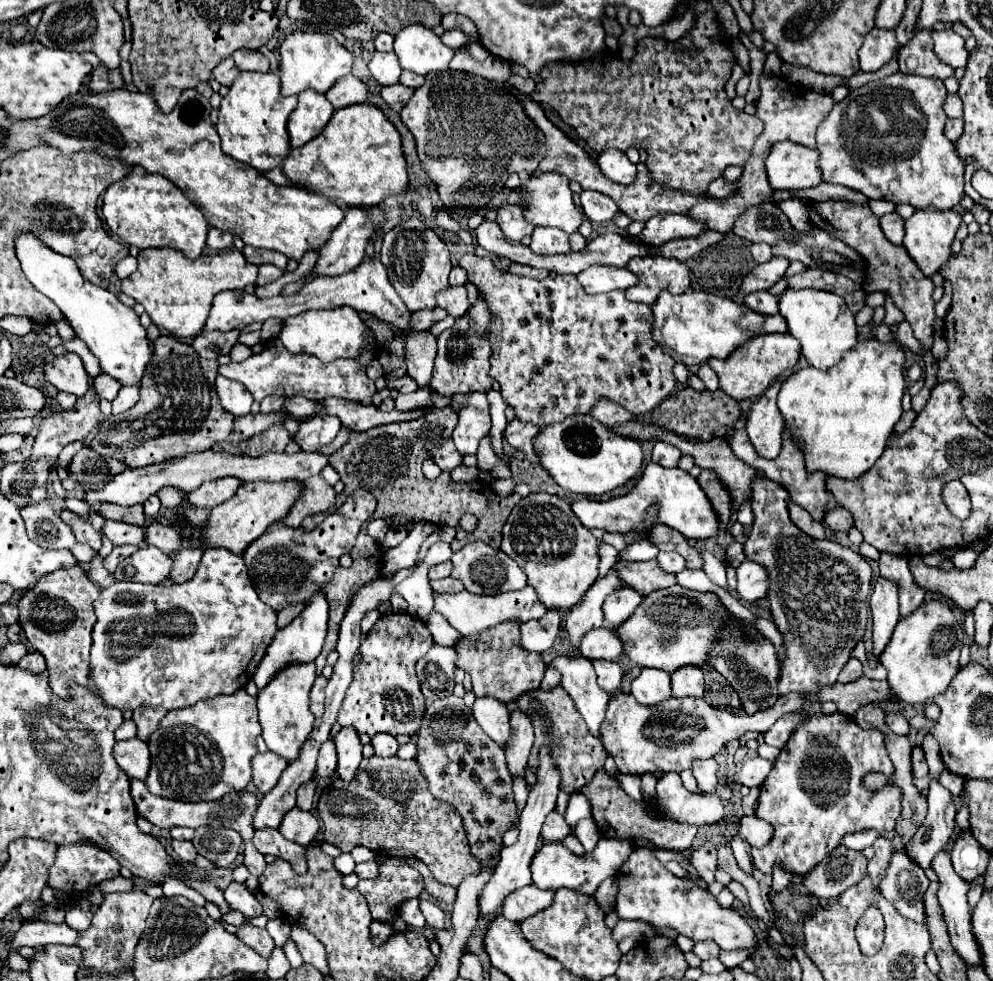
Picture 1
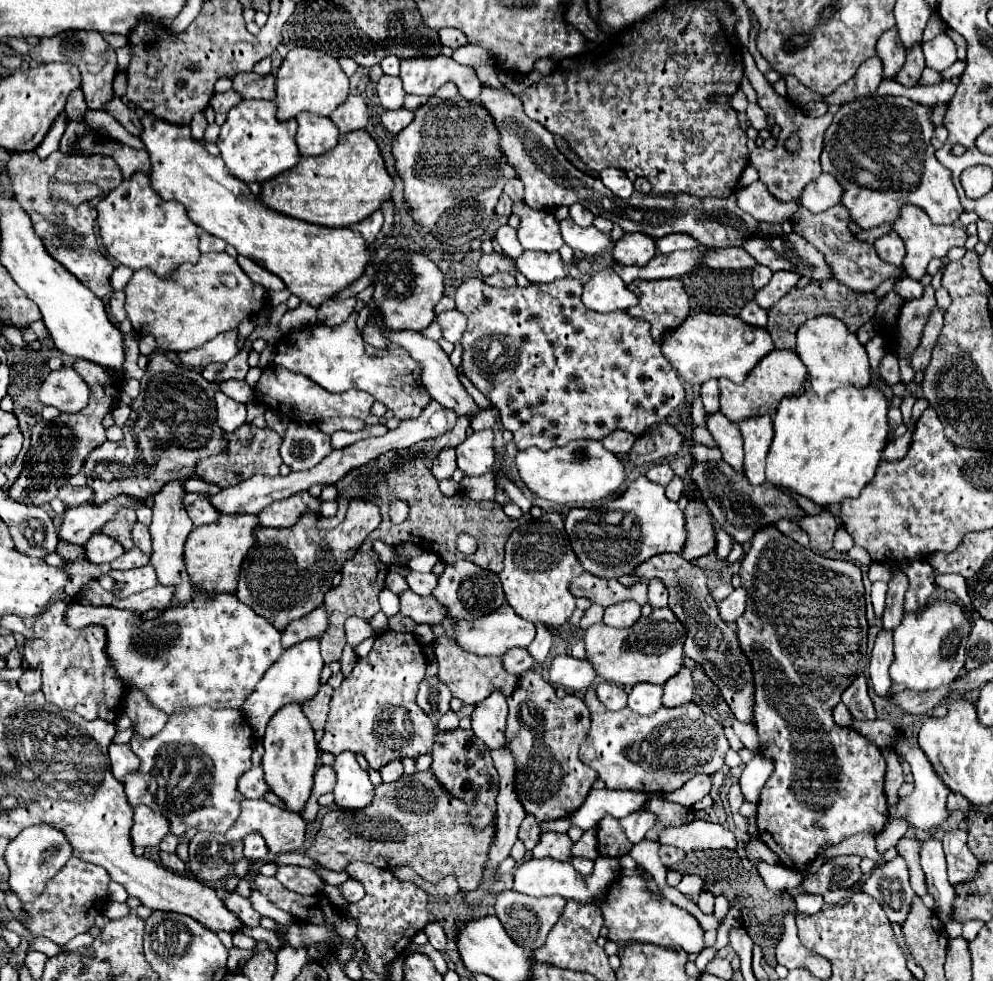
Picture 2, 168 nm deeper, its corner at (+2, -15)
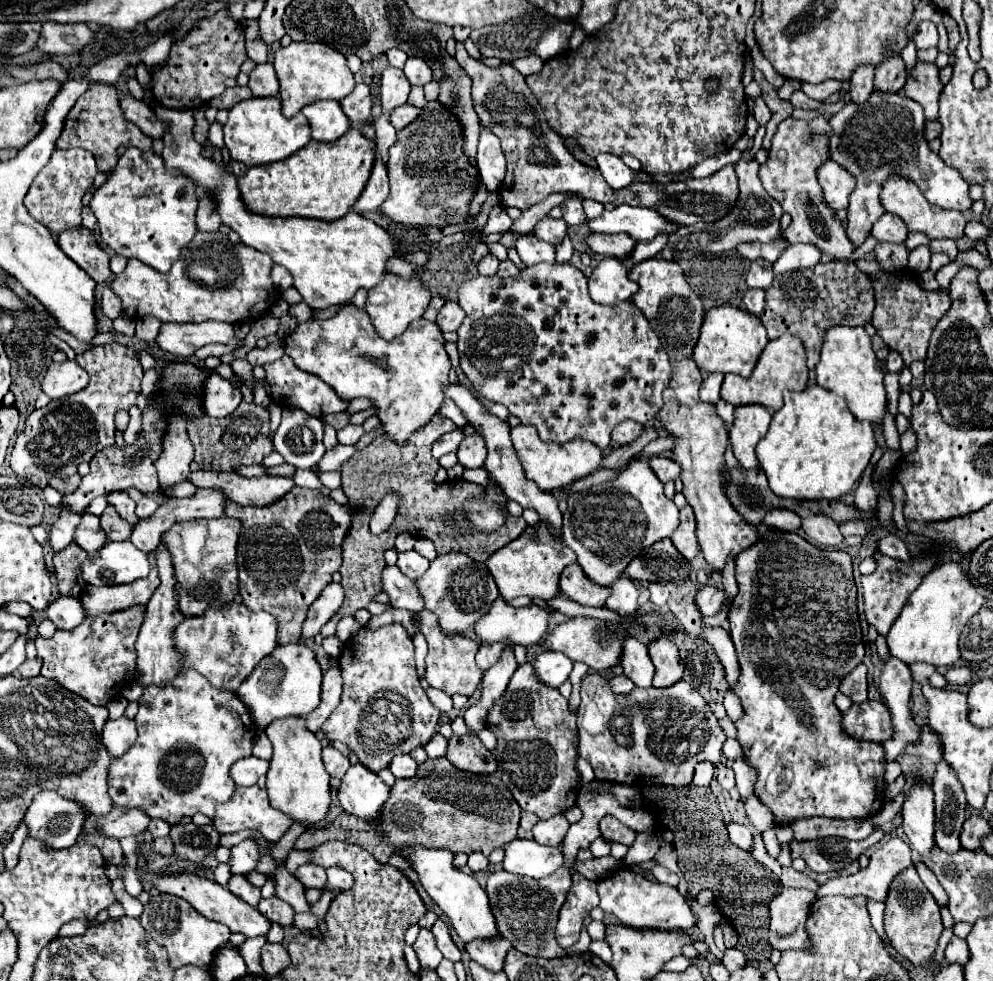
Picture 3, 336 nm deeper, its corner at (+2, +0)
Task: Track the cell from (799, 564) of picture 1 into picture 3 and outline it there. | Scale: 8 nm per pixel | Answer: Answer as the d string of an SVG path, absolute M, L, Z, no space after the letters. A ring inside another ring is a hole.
M765 530L761 540L753 544L751 548L743 550L737 560L735 560L735 578L739 584L739 594L731 606L729 612L729 634L737 650L737 660L741 674L729 690L741 700L743 706L743 716L735 722L737 728L737 740L743 748L743 758L749 766L755 768L757 772L757 782L755 782L755 796L773 810L775 822L779 826L789 824L799 818L811 818L811 816L825 816L825 818L857 818L865 820L875 816L881 806L883 806L883 796L885 796L885 756L883 756L883 746L881 744L863 744L859 740L851 740L851 736L843 736L843 728L839 728L839 716L841 712L833 704L833 698L839 690L841 680L863 660L865 646L861 642L861 626L857 618L857 586L853 580L853 568L851 568L851 556L847 552L839 550L819 550L811 546L807 540L803 540L795 532L779 532L779 530Z

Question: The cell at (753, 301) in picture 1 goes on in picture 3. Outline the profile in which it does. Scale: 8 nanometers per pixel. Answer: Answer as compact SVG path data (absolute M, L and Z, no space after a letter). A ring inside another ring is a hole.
M747 290L743 296L743 304L749 314L759 316L761 310L765 308L765 292L763 290Z

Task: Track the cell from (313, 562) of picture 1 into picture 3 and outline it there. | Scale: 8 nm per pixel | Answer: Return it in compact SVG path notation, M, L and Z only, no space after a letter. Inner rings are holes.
M293 488L277 502L255 508L239 506L235 502L225 504L225 516L239 516L241 532L237 544L239 564L239 596L251 612L269 612L277 620L277 644L293 644L301 640L301 626L307 618L309 606L319 598L321 590L331 582L331 576L341 568L341 542L351 526L351 510L325 498L319 490Z

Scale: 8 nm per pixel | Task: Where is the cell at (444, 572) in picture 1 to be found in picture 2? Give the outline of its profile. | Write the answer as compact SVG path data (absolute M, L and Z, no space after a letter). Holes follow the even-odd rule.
M411 571L405 579L407 579L411 591L415 591L417 595L431 595L433 589L437 587L437 577L433 573L415 573L415 571Z

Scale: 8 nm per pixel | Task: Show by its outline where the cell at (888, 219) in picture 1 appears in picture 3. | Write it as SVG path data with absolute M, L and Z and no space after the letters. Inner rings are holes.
M885 212L875 224L871 234L879 240L879 242L895 242L895 244L903 244L907 238L907 226L899 216L893 216L889 212Z

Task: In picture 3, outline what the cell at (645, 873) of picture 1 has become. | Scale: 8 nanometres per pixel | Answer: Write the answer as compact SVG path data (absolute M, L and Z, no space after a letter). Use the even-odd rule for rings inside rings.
M619 868L615 870L611 876L607 878L601 878L597 882L597 892L599 892L599 908L603 912L609 912L609 914L615 914L625 926L631 926L631 928L653 928L653 930L687 930L693 926L693 914L691 914L691 908L687 906L687 902L683 900L683 896L677 892L677 888L669 886L669 884L661 884L657 880L649 880L629 868Z

